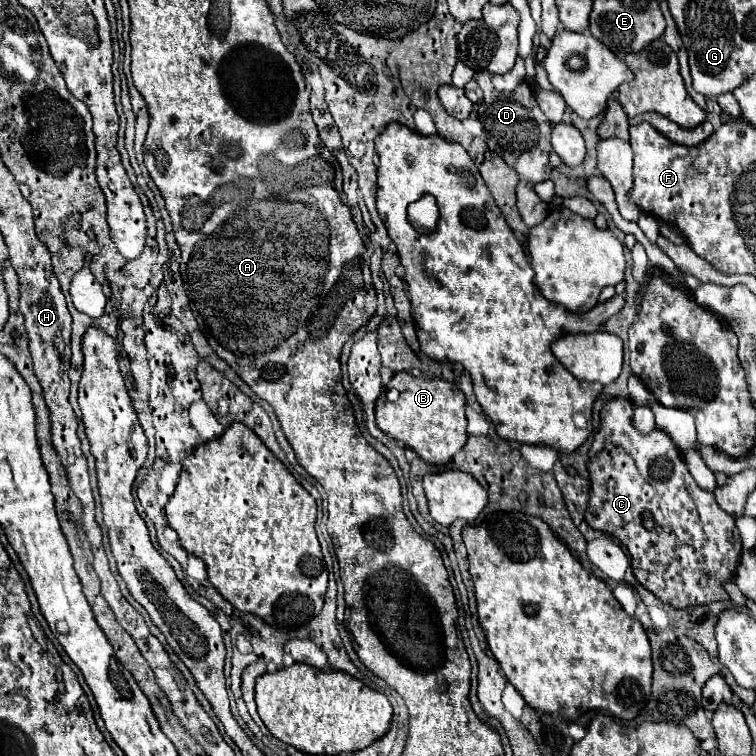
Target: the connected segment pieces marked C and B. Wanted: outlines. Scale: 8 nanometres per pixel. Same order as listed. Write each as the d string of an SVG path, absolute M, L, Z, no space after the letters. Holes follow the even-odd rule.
M619 395L607 401L601 409L601 425L589 449L587 469L591 477L591 493L585 521L589 527L605 531L611 537L619 539L629 549L635 577L663 603L681 609L707 605L713 601L729 601L723 583L733 579L741 557L741 537L735 527L735 519L715 503L713 493L697 487L695 479L685 467L685 461L679 457L679 447L665 431L653 429L649 435L641 435L633 427L631 417L633 403L629 395ZM645 511L649 511L655 521L655 527L651 531L647 531L643 525Z
M407 371L395 373L389 387L399 391L397 401L387 401L385 395L377 399L377 427L399 439L405 447L411 447L423 461L431 465L445 465L467 443L467 419L465 419L465 395L463 391L445 379L415 377Z

